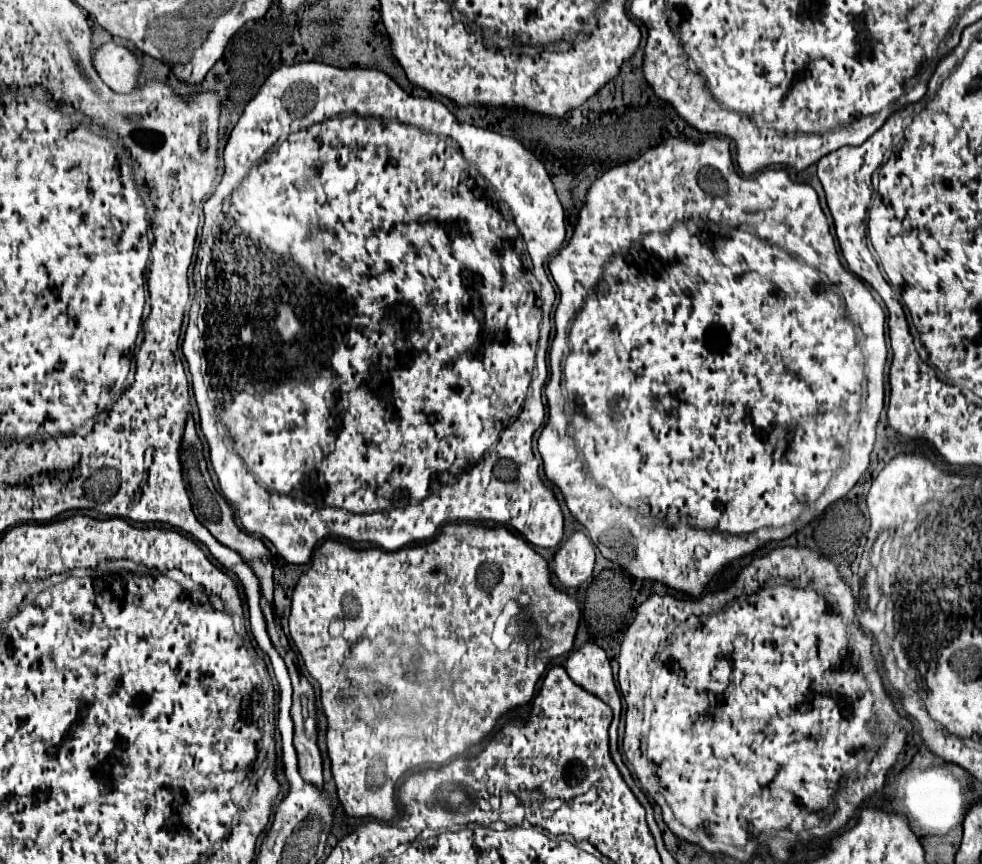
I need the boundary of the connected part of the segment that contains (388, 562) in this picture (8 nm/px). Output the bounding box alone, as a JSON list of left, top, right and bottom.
[290,524,581,820]

